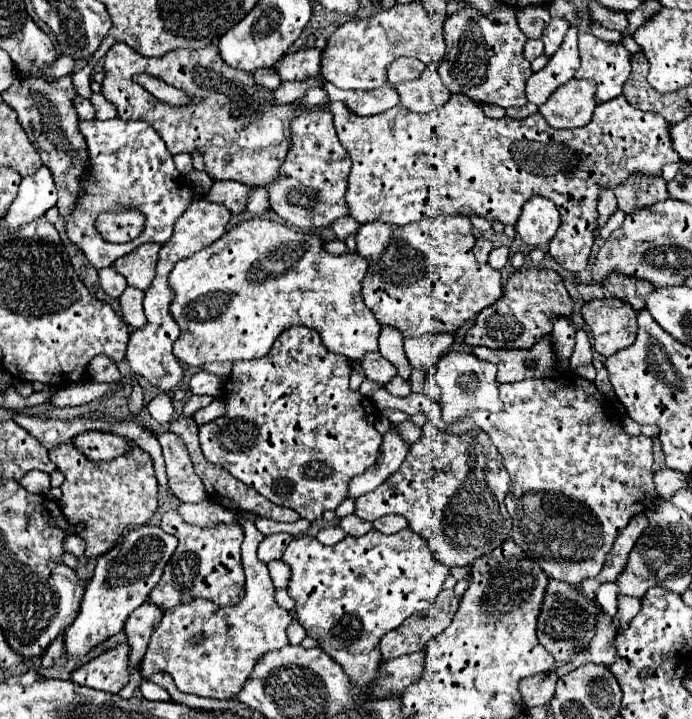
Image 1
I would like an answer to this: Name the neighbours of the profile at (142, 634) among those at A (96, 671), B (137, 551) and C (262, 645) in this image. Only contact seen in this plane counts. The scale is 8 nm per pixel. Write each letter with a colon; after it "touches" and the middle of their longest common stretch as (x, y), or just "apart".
A: touches (129, 651)
B: touches (132, 612)
C: touches (150, 637)

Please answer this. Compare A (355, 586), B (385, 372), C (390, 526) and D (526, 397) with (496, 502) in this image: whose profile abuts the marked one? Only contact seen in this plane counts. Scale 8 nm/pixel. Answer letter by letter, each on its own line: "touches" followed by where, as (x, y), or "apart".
A: touches (428, 547)
B: apart
C: touches (393, 513)
D: touches (508, 475)

